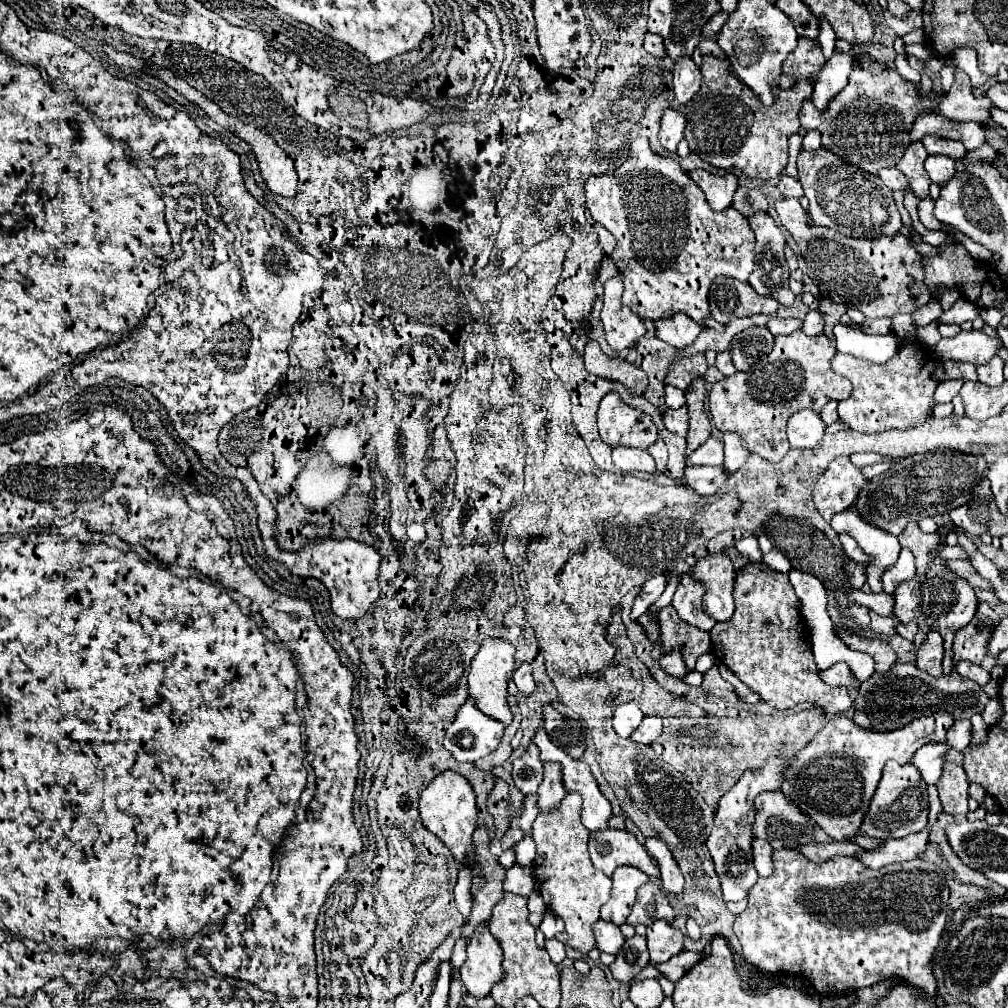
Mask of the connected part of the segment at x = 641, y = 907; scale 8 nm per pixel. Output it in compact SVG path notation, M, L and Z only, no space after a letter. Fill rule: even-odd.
M647 882L637 892L637 900L631 908L631 914L627 916L627 924L649 926L661 918L673 922L673 908L669 906L665 892L655 882Z

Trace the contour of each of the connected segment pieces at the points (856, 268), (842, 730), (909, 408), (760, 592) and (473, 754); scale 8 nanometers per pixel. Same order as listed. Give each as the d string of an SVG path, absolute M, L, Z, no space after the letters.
M781 198L775 202L777 216L781 224L789 230L793 236L799 254L805 260L809 278L819 286L821 294L825 298L831 298L837 304L845 304L847 308L861 310L867 318L885 318L895 314L911 314L915 308L921 308L927 304L931 296L927 296L927 288L923 288L923 266L919 264L919 252L911 246L909 236L879 236L879 238L849 238L839 234L831 228L821 228L811 224L809 214L801 208L797 198Z
M939 714L933 718L919 718L891 732L873 732L857 726L851 718L839 716L819 730L793 758L779 790L833 840L853 838L855 828L859 828L867 814L867 802L875 794L885 762L897 760L899 764L907 764L923 744L945 742L951 724L951 714Z
M903 342L897 356L885 364L873 364L854 356L836 353L831 366L837 374L851 380L851 396L839 402L839 418L849 422L853 430L877 434L887 430L907 430L927 422L927 410L933 402L937 382L931 378L939 360L933 352L921 350L919 344Z
M749 562L737 572L733 600L733 616L725 622L717 622L709 634L713 652L741 682L745 682L753 692L759 692L761 700L777 710L787 710L801 702L821 708L823 714L849 710L851 698L847 688L833 688L819 678L809 630L799 612L799 598L795 596L787 574L775 572L765 562Z
M467 700L459 708L455 722L449 726L443 746L457 762L475 762L497 748L503 730L505 724L483 716L483 712L479 712L471 700Z

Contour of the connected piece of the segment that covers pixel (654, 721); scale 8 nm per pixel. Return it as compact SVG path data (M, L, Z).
M647 716L647 718L643 718L643 722L639 724L639 728L631 734L631 740L639 742L639 744L651 744L651 742L655 742L655 740L661 736L661 728L663 728L661 718L657 718L657 716Z

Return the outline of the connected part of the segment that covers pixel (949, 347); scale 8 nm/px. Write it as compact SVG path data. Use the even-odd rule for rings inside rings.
M959 332L953 338L941 338L935 354L941 360L957 360L957 362L971 362L971 364L987 364L997 354L1001 340L999 336L985 336L983 332Z

